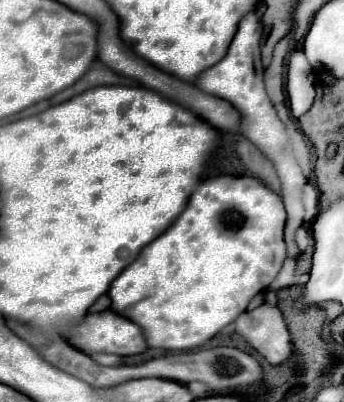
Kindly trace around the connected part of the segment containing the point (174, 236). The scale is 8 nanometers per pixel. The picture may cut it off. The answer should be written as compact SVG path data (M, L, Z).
M219 175L219 177L211 177L201 181L201 185L195 189L193 197L189 199L189 205L185 207L185 213L181 213L181 217L177 217L177 223L173 223L163 235L157 237L157 241L149 243L143 251L141 257L137 257L137 261L133 261L133 265L129 265L127 269L123 269L123 273L113 281L111 289L109 289L109 297L111 297L111 309L115 313L121 313L123 317L129 317L133 323L141 325L143 335L147 339L149 347L157 347L157 349L167 349L167 351L187 351L187 349L195 349L205 345L209 339L213 339L223 327L227 327L229 323L233 323L241 313L247 311L247 305L251 303L251 299L265 291L271 281L277 277L277 273L281 271L285 259L287 259L287 245L283 239L283 229L285 229L285 207L281 197L271 191L269 187L265 187L259 179L255 177L231 177L231 175Z

